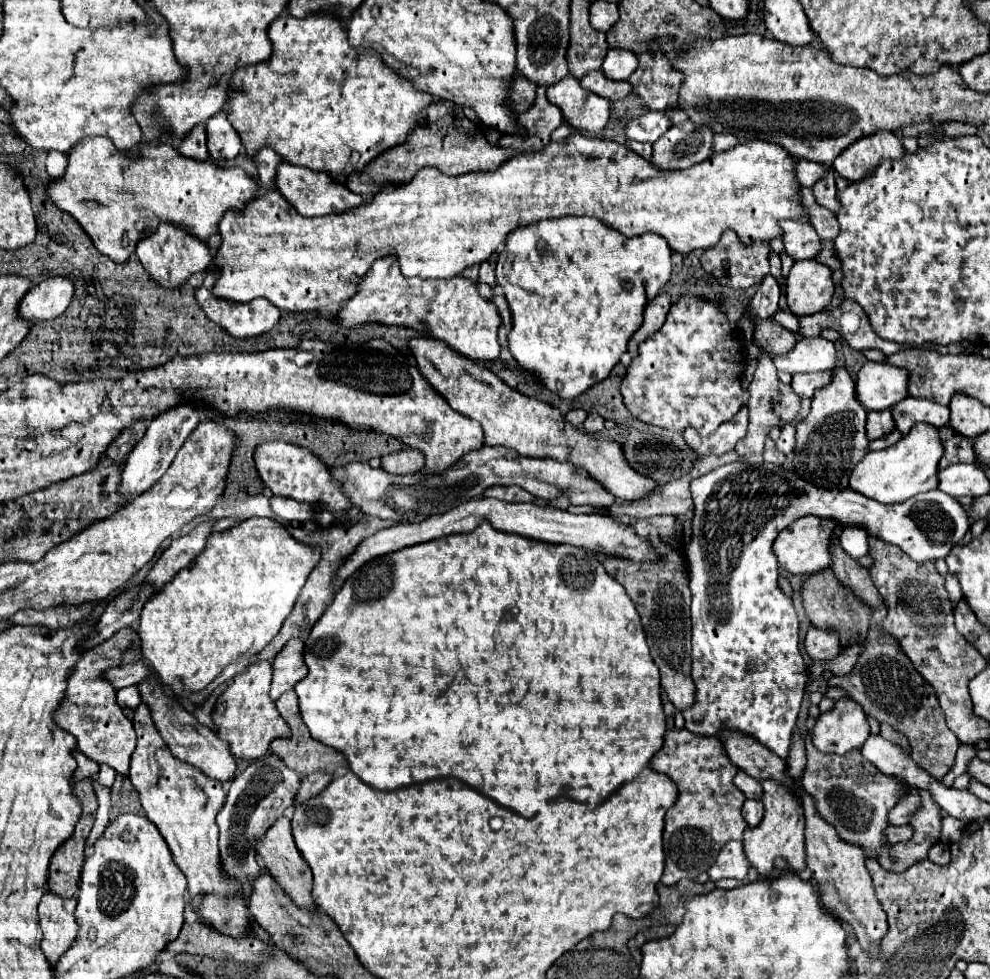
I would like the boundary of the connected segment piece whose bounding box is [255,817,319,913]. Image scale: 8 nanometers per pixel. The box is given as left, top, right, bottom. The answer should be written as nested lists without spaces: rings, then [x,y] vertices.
[[[279,817],[279,821],[275,821],[271,825],[271,829],[257,841],[255,849],[257,849],[265,869],[271,873],[271,877],[277,881],[277,885],[283,887],[283,891],[293,899],[293,903],[297,903],[299,907],[303,907],[311,913],[319,911],[311,897],[311,869],[309,869],[307,861],[303,861],[303,855],[295,849],[295,841],[291,837],[291,821],[287,817]]]

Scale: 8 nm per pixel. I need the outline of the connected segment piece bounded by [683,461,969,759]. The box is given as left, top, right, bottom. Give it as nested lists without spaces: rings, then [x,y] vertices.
[[[729,463],[723,465],[699,479],[695,479],[691,483],[691,493],[693,493],[693,503],[695,503],[695,511],[693,511],[693,541],[687,545],[687,563],[689,563],[689,587],[693,593],[693,603],[691,603],[691,623],[693,623],[693,681],[697,687],[697,701],[691,709],[685,711],[685,727],[689,731],[695,731],[699,735],[717,735],[719,729],[739,729],[751,737],[755,737],[759,743],[763,743],[765,747],[769,747],[775,755],[779,755],[781,759],[787,757],[789,751],[789,743],[791,743],[791,731],[795,727],[797,721],[797,713],[799,713],[799,705],[801,699],[805,695],[805,685],[807,685],[807,669],[805,669],[805,661],[803,655],[799,651],[799,621],[793,609],[793,601],[789,597],[785,597],[781,593],[781,589],[777,587],[777,561],[775,561],[775,553],[773,553],[773,541],[775,537],[793,521],[797,521],[799,517],[805,515],[817,515],[817,517],[829,517],[829,519],[837,519],[843,527],[845,525],[863,525],[869,535],[877,535],[879,539],[897,545],[901,551],[905,551],[913,561],[923,563],[923,561],[937,561],[939,557],[947,557],[947,553],[951,551],[953,545],[957,545],[965,533],[969,531],[969,517],[967,511],[957,503],[955,497],[935,489],[931,493],[919,493],[919,497],[911,497],[911,501],[903,501],[903,505],[875,505],[875,501],[867,501],[867,497],[859,497],[859,493],[855,493],[853,489],[821,489],[815,487],[803,479],[799,479],[793,471],[787,471],[779,465],[773,463]]]

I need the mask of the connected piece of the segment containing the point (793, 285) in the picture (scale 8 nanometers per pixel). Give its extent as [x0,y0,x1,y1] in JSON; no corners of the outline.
[787,259,835,315]

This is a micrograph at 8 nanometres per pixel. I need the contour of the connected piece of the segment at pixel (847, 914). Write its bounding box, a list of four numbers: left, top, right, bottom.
[799,789,887,957]

